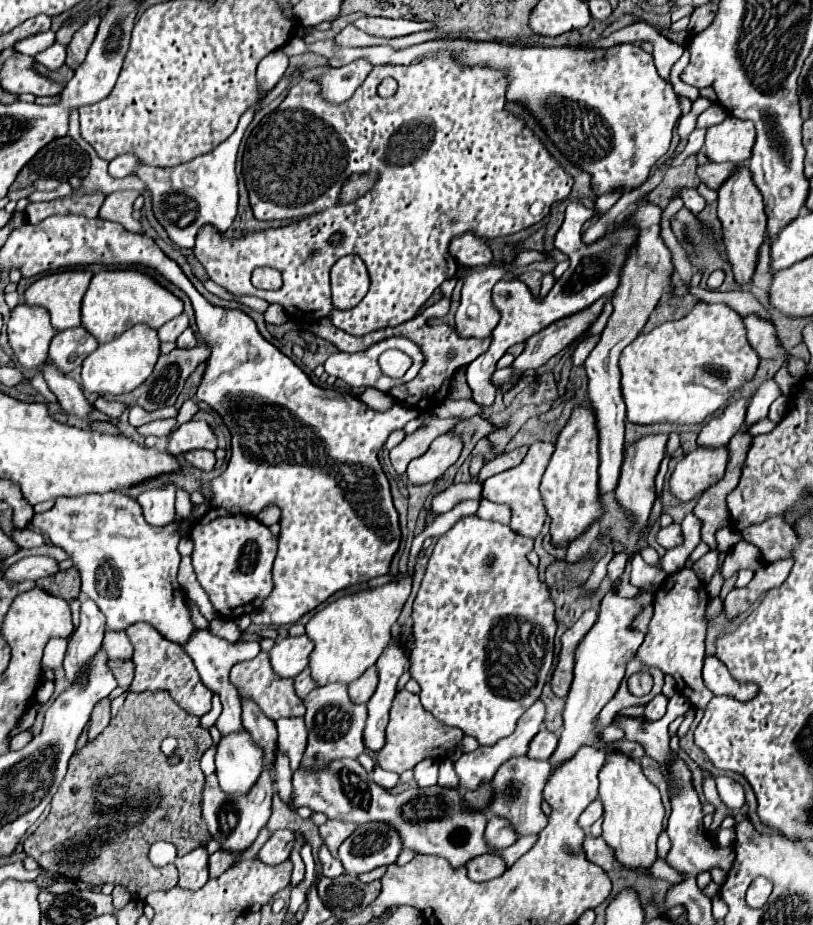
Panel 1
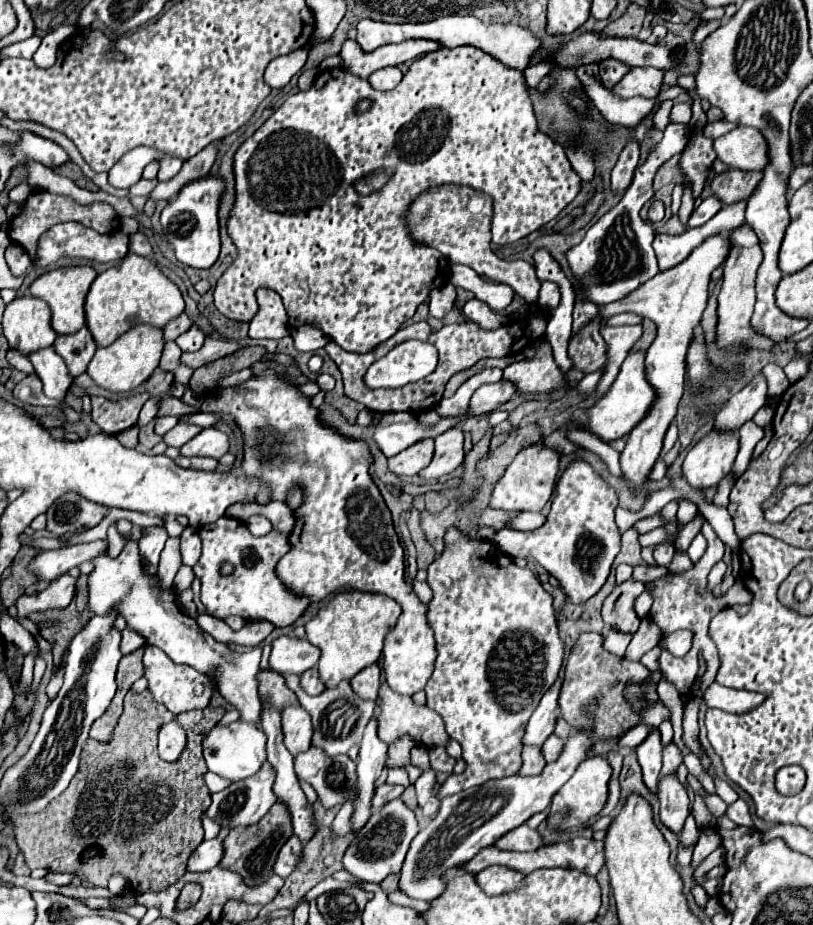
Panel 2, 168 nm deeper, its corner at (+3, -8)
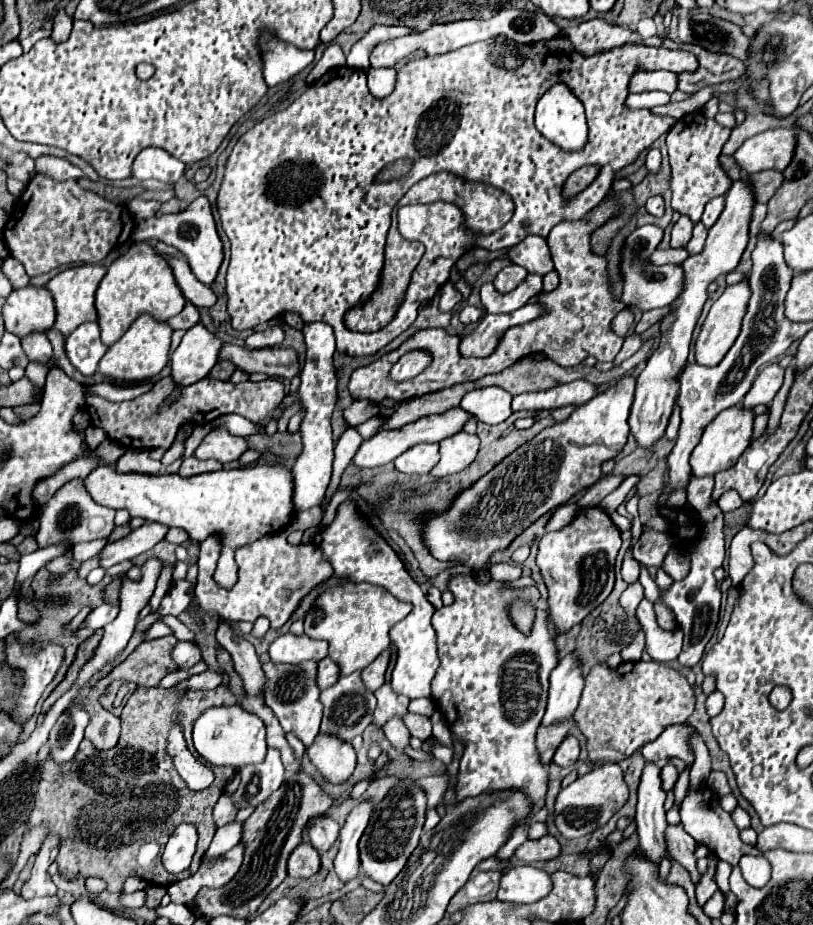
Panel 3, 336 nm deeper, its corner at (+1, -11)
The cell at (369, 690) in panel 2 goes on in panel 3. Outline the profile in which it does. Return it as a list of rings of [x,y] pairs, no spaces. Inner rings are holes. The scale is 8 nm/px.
[[[390,650],[384,652],[384,656],[378,656],[368,668],[362,670],[362,682],[370,692],[376,692],[384,684],[384,674],[386,674],[386,668],[388,668],[388,660],[390,660]]]

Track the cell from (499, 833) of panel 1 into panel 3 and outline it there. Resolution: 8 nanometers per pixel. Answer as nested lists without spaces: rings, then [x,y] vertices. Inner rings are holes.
[[[550,834],[538,838],[538,840],[526,840],[514,856],[522,862],[536,862],[536,860],[552,860],[560,854],[560,844]]]

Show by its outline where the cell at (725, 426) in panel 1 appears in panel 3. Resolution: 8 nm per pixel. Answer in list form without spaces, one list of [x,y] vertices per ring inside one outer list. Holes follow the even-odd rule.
[[[770,364],[766,366],[754,380],[752,388],[748,390],[748,394],[742,400],[742,408],[754,408],[758,404],[766,404],[770,406],[774,394],[778,392],[778,388],[782,386],[782,378],[784,378],[784,370],[778,364]]]

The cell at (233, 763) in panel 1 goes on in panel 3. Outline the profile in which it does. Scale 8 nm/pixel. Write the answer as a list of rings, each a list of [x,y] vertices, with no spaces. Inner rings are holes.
[[[220,706],[206,710],[194,724],[194,748],[212,766],[232,766],[242,770],[248,764],[264,762],[266,756],[266,728],[264,722],[240,706]]]

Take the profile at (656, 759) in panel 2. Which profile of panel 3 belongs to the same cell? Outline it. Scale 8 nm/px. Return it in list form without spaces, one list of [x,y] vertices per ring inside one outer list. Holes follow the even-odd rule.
[[[646,762],[642,772],[642,782],[638,788],[638,842],[642,852],[648,852],[648,860],[660,862],[666,844],[664,844],[664,828],[666,828],[666,810],[664,810],[666,792],[662,788],[660,766],[656,762]]]

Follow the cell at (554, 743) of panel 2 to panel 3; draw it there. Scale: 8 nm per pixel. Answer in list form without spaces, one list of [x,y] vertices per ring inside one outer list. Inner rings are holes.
[[[566,736],[562,740],[562,744],[558,746],[558,750],[554,752],[554,762],[558,766],[570,766],[578,760],[578,754],[580,754],[580,744],[574,736]]]

